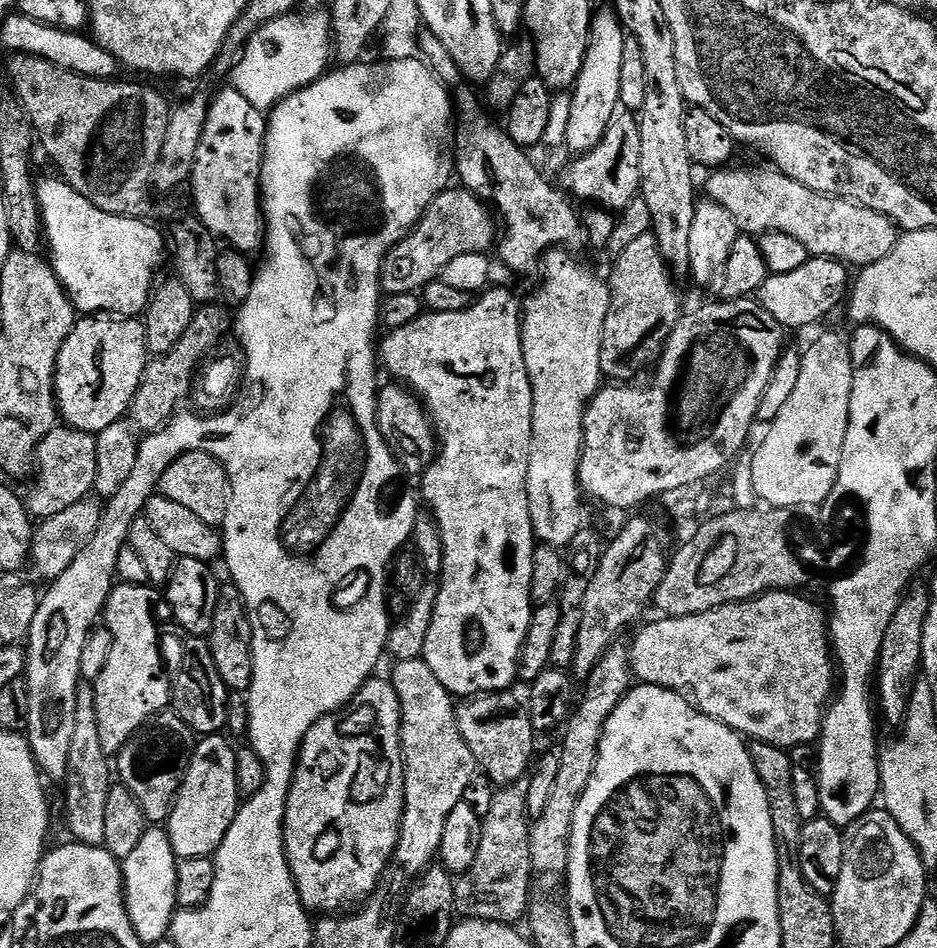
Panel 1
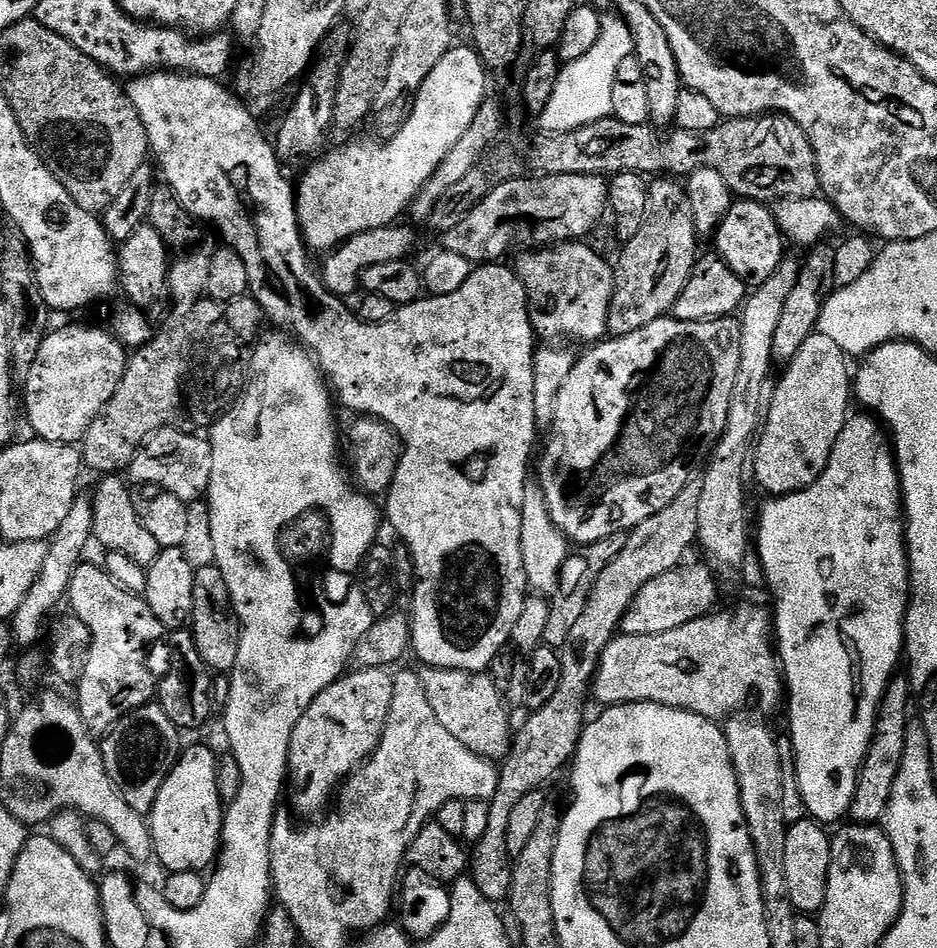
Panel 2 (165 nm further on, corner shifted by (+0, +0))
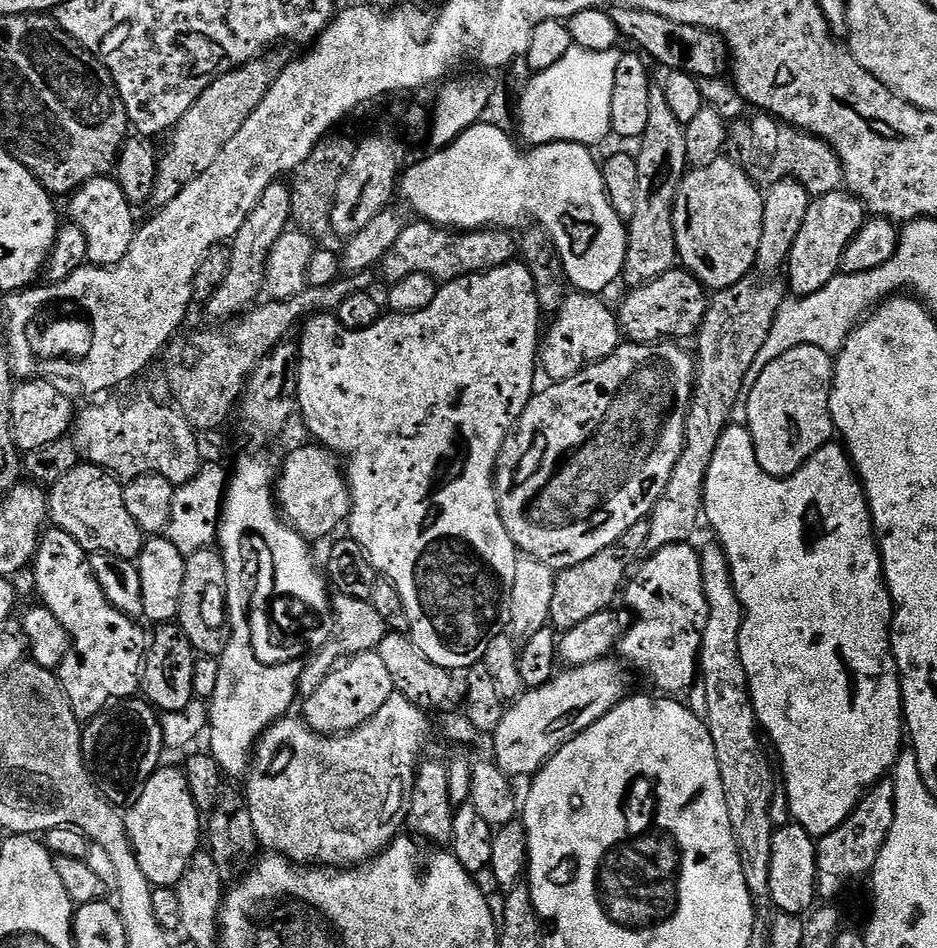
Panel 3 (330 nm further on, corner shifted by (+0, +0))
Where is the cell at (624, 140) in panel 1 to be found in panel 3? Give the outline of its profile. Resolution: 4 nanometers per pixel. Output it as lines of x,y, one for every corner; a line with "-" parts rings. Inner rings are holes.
419,218
405,223
402,234
398,234
398,242
390,246
383,260
378,265
379,275
388,279
389,285
402,282
402,278
410,278
412,274
426,274
437,282
457,280
463,276
473,276
476,272
489,272
503,264
513,263
518,252
518,244
512,240
507,231
494,228
481,228
478,232
449,231
437,228

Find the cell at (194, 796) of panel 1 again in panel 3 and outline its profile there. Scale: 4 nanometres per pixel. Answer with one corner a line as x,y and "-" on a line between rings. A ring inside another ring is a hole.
161,766
157,768
155,774
145,782
136,799
127,809
124,825
128,831
134,854
138,858
138,866
142,870
142,874
146,874
146,878
152,883
153,889
175,889
186,872
187,864
194,858
202,844
202,813
190,794
188,778
183,771
179,767

